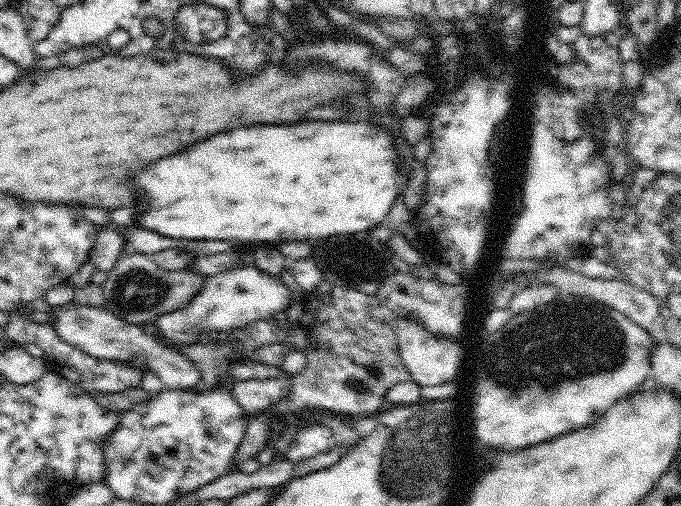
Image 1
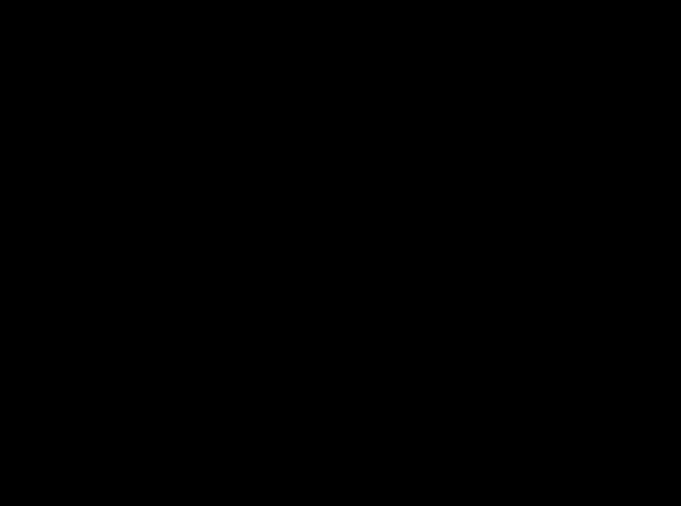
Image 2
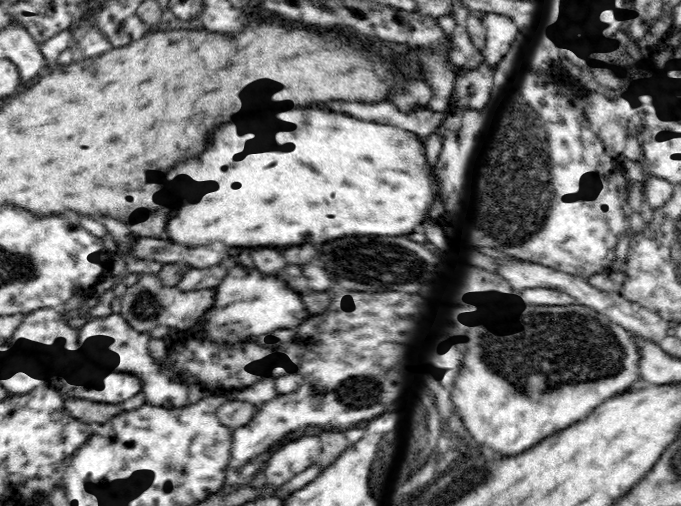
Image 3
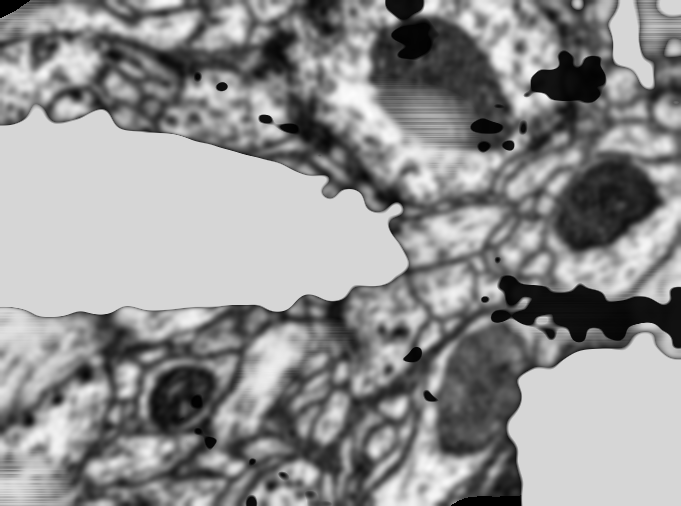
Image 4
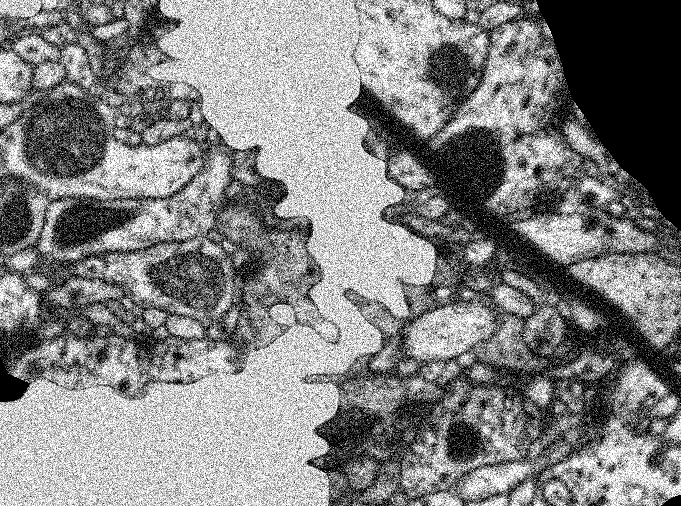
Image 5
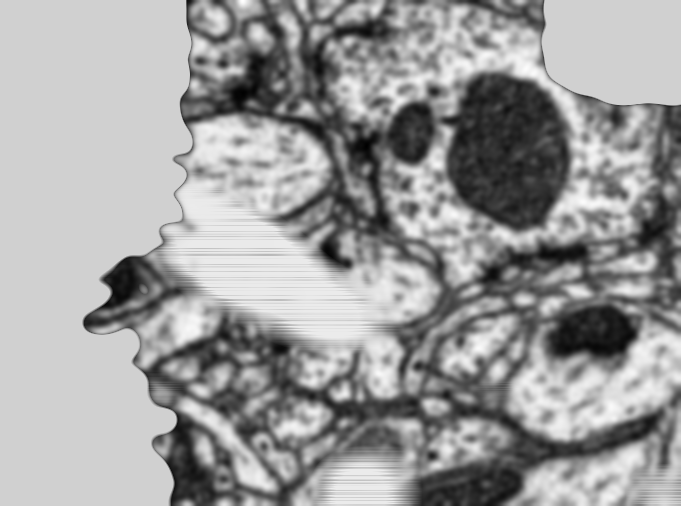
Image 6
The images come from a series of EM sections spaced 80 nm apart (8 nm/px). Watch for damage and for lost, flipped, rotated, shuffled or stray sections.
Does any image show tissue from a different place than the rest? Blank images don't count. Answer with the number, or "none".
5

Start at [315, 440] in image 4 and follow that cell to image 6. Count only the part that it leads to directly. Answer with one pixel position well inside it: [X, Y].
[252, 381]

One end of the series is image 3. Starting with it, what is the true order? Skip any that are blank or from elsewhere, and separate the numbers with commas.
3, 1, 4, 6

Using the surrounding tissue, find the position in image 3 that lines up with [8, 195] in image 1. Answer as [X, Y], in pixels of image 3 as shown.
[12, 214]

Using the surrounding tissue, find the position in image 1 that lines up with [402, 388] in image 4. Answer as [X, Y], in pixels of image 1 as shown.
[358, 411]

